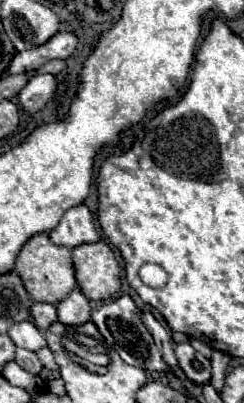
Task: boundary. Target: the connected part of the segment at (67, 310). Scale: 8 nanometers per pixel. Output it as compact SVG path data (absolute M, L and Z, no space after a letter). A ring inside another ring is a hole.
M75 288L65 300L57 304L57 314L59 314L59 322L79 326L91 318L91 304L85 298L85 294L79 288Z

